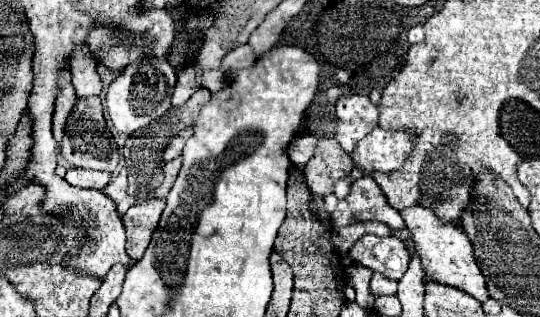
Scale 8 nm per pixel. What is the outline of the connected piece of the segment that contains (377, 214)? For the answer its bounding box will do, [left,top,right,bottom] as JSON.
[332,176,406,230]

